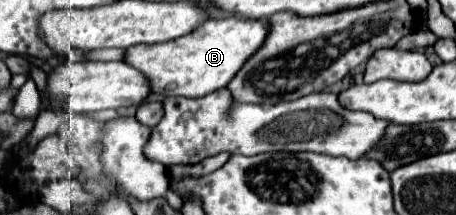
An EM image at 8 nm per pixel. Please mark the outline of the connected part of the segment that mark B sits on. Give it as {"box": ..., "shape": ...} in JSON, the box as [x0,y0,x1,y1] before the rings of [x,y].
{"box":[124,19,268,97],"shape":[[[210,19],[206,25],[184,37],[154,45],[134,45],[126,51],[124,61],[150,77],[154,93],[164,97],[204,97],[226,87],[238,69],[242,69],[242,65],[264,45],[268,33],[268,19]]]}

